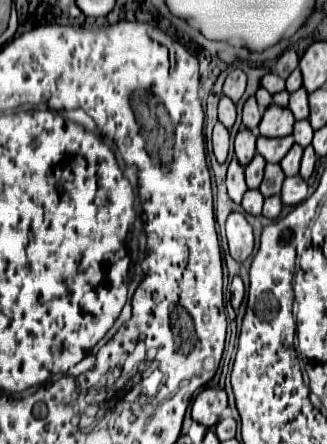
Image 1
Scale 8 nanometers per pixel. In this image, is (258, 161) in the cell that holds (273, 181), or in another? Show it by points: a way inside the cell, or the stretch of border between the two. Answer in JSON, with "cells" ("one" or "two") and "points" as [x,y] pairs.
{"cells":"two","points":[[259,189],[259,186],[261,185],[261,182],[264,178],[265,166],[268,163]]}

